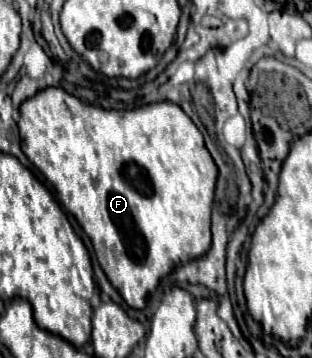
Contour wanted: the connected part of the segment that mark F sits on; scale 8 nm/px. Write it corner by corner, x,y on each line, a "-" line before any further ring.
51,87
45,91
39,91
35,97
27,99
21,105
21,117
19,117
19,133
21,133
21,149
27,155
27,159
45,175
45,179
53,185
59,201
63,207
77,219
77,223
83,227
87,237
93,243
93,249
97,253
97,261
101,269
105,271
109,283
121,293
125,303
131,309
143,309
147,305
149,293
159,285
163,277
167,277
177,263
189,263
189,259
199,259
209,251
211,247
211,207
213,207
213,197
215,197
215,183
217,183
217,165
213,157
209,155
201,131
195,127
195,123
181,111
177,103
171,101
161,101
161,103
151,103
137,107
133,111
105,111
101,107
87,105
79,101
77,97
69,95
67,91
59,87

